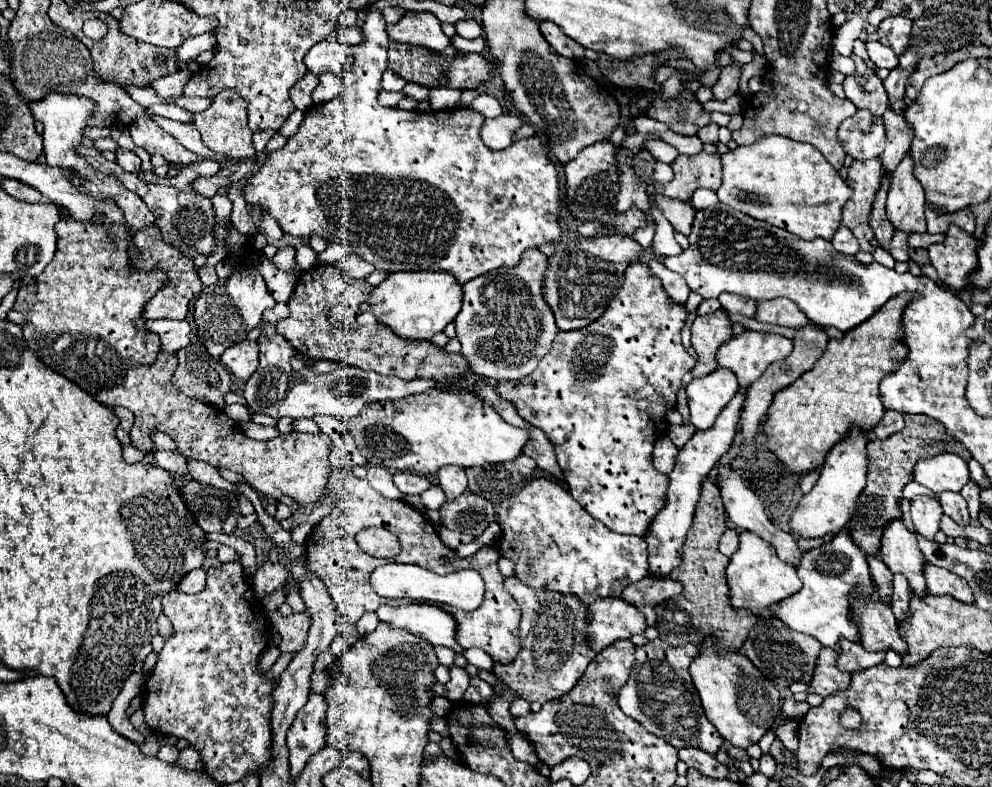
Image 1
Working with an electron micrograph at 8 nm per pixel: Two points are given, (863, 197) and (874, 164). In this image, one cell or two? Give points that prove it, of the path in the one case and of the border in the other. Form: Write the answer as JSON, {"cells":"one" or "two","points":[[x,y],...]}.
{"cells":"one","points":[[866,194]]}

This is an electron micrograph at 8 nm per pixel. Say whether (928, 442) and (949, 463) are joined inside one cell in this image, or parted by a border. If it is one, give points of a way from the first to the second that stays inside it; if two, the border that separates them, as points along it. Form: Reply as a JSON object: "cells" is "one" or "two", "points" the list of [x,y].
{"cells":"two","points":[[913,480],[914,465],[921,458],[928,458],[940,453],[948,452],[955,453],[956,455],[962,457],[962,459],[967,460]]}

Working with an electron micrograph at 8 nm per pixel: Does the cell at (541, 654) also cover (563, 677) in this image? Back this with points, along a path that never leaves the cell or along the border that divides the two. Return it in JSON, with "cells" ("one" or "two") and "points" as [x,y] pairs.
{"cells":"one","points":[[549,669]]}

